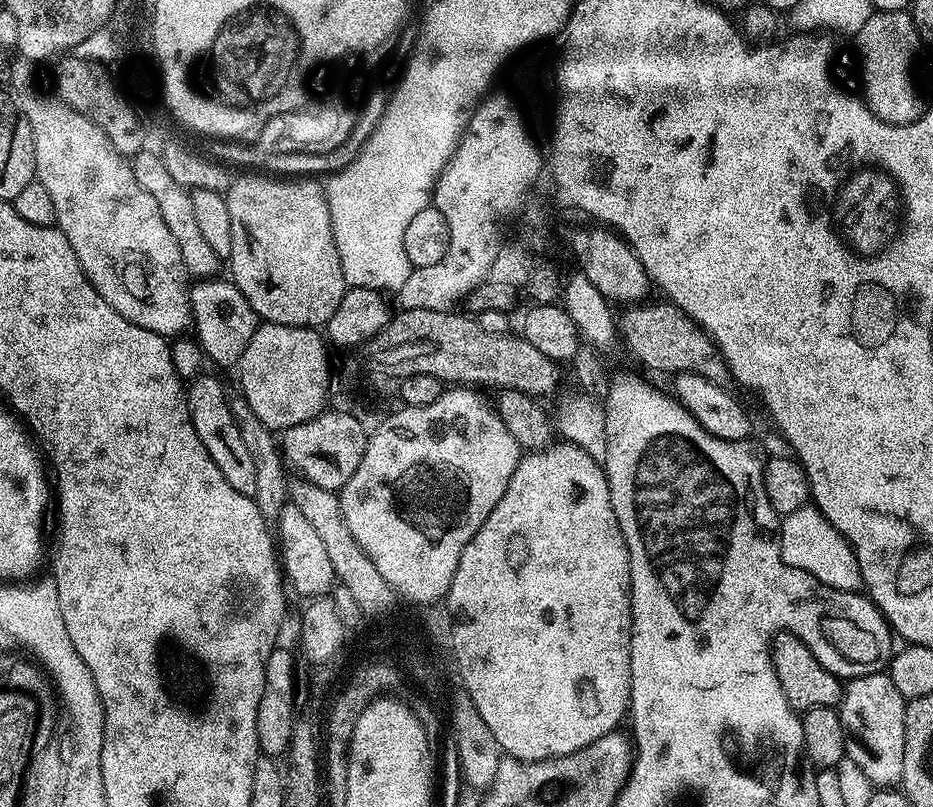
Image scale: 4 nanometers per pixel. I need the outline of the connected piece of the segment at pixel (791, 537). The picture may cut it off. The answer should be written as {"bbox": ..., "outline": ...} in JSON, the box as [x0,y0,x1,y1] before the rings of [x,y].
{"bbox":[780,503,864,592],"outline":[[[811,503],[802,505],[780,522],[780,557],[790,567],[806,570],[818,582],[838,589],[839,592],[860,592],[864,587],[858,570],[856,555],[848,539],[824,517]]]}

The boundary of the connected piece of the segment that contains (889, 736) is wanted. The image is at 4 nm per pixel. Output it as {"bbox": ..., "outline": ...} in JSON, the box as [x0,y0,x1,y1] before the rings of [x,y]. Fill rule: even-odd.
{"bbox":[838,670,905,786],"outline":[[[883,670],[849,679],[843,685],[838,705],[847,759],[862,764],[862,769],[876,768],[882,780],[888,780],[893,786],[899,785],[902,778],[905,707],[904,696],[898,694],[898,686],[894,686],[891,675]]]}

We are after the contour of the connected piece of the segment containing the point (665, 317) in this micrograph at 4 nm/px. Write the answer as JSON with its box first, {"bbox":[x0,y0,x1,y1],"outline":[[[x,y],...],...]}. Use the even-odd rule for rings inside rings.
{"bbox":[618,302,730,384],"outline":[[[636,302],[618,316],[618,332],[622,344],[632,351],[632,356],[640,364],[653,368],[656,372],[697,372],[710,382],[724,384],[730,373],[724,365],[724,359],[716,345],[708,339],[704,329],[699,328],[681,308],[671,302],[652,304],[653,302]]]}

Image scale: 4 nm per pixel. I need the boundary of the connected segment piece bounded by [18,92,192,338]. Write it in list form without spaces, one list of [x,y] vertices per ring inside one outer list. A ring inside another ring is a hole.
[[[28,92],[24,97],[19,97],[18,103],[24,109],[24,113],[32,127],[32,137],[35,144],[36,180],[42,186],[46,186],[46,191],[50,193],[50,198],[54,201],[55,227],[59,228],[62,234],[66,234],[66,238],[70,242],[70,246],[74,250],[86,278],[94,286],[94,290],[98,290],[98,294],[102,298],[106,298],[106,302],[110,302],[110,306],[114,306],[114,310],[118,310],[118,314],[122,314],[122,318],[126,318],[130,322],[134,322],[138,326],[142,326],[146,330],[165,338],[183,337],[187,333],[184,331],[189,331],[192,323],[190,277],[184,270],[182,253],[178,250],[178,242],[174,242],[174,234],[170,234],[170,229],[167,228],[166,221],[164,221],[162,213],[158,210],[158,202],[154,202],[154,198],[150,198],[150,194],[146,194],[146,190],[142,190],[142,186],[138,186],[138,178],[134,178],[134,170],[129,157],[122,155],[112,145],[108,135],[90,117],[84,116],[55,95],[43,96],[40,92]]]

